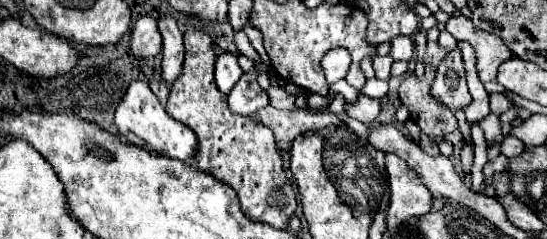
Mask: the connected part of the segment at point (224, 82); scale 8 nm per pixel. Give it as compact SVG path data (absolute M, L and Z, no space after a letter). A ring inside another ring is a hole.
M222 51L216 61L216 85L222 93L230 93L234 83L242 75L242 67L238 65L238 55L230 51Z

